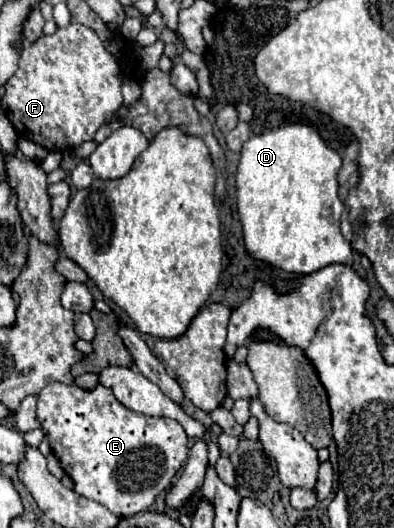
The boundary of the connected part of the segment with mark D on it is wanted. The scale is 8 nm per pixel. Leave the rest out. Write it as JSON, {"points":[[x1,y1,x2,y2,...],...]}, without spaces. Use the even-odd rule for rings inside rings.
{"points":[[286,124,244,142,236,172,236,198,244,246,254,260,292,274,312,274,330,264,352,264,352,248,340,234,344,204,338,198,336,174,342,158,326,146,320,134,306,124]]}

